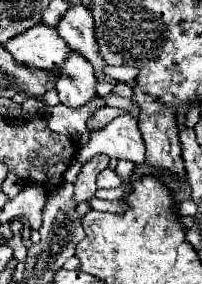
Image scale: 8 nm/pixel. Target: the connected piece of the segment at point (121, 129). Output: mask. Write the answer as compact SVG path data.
M124 113L114 121L110 121L106 127L98 131L90 131L88 143L78 149L76 159L64 173L64 181L74 183L74 179L78 177L78 171L82 171L86 161L94 159L96 155L128 159L134 165L142 165L144 153L146 153L146 145L142 143L138 121L130 113Z

